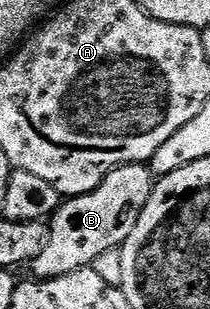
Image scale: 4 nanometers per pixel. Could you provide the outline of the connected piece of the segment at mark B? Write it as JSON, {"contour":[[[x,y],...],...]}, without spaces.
{"contour":[[[148,164],[119,165],[105,176],[95,191],[68,198],[48,222],[49,238],[31,263],[32,276],[37,279],[62,277],[71,271],[90,268],[103,251],[120,249],[131,231],[135,231],[135,223],[139,223],[139,215],[143,207],[147,207],[147,199],[151,199],[154,184]]]}

